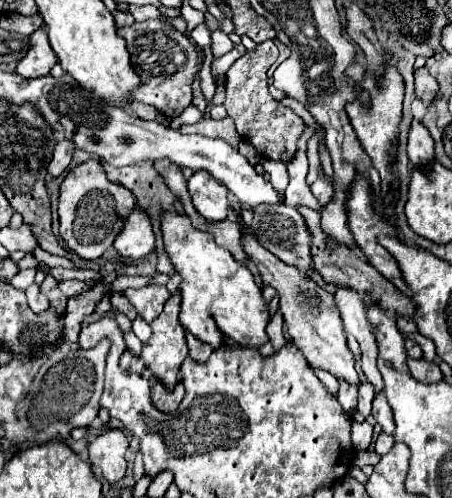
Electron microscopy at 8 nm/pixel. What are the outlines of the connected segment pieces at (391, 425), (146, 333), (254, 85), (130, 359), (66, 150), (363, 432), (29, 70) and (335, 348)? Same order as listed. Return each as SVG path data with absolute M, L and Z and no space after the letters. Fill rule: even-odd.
M377 394L373 400L373 416L377 420L377 424L383 428L385 434L393 434L395 432L395 422L393 422L393 412L391 406L385 400L385 394Z
M137 316L137 318L133 320L133 332L135 332L135 336L137 336L141 342L147 342L149 336L151 336L151 326L149 326L141 316Z
M265 40L255 46L253 52L245 52L227 72L227 98L223 102L227 114L235 120L237 132L243 140L249 140L253 148L265 158L289 162L295 156L297 140L303 132L303 120L287 106L277 102L269 94L267 72L277 62L279 50L273 40Z
M125 352L123 354L123 368L125 370L131 370L131 372L137 372L137 374L141 374L143 372L143 368L145 368L145 364L141 362L141 358L137 358L137 356L133 356L131 352Z
M71 140L57 142L55 152L53 152L53 160L49 164L49 174L55 176L55 178L61 176L65 172L65 168L69 166L69 162L71 162L71 154L73 154L73 142Z
M353 424L351 426L351 442L355 444L355 450L365 450L371 444L371 438L373 438L371 424Z
M39 28L29 36L29 50L25 58L17 64L15 74L23 78L39 78L39 76L47 76L55 64L57 64L57 56L47 40L47 32Z
M247 232L247 236L243 238L243 246L247 248L247 254L255 262L255 266L259 268L263 282L277 290L279 310L283 314L289 340L303 352L305 360L311 366L319 366L319 368L331 372L333 376L345 378L349 384L357 386L359 376L355 372L355 360L353 360L351 350L347 348L343 322L339 318L339 310L335 306L333 294L323 290L321 286L317 286L311 278L305 278L295 266L283 264L283 260L279 260L269 250L265 250L259 242L255 242L255 236L251 232Z

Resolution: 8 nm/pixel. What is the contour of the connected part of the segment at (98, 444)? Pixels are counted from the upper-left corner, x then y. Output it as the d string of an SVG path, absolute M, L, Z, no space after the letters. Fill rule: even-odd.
M105 430L89 442L89 462L99 466L107 482L119 482L127 472L127 436L121 430Z

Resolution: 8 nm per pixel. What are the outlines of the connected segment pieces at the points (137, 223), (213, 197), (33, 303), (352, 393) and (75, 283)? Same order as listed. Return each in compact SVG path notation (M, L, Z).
M137 208L127 218L125 228L121 230L121 234L117 236L113 246L125 262L147 256L155 246L155 236L153 236L153 230L151 230L149 216L143 210Z
M199 170L189 178L189 194L195 210L207 220L225 220L223 218L223 202L229 212L229 192L223 184L219 184L211 174Z
M36 283L30 285L26 290L27 303L35 313L41 313L48 310L50 303L48 298L40 291L40 286Z
M341 380L341 382L343 382L343 384L339 386L339 396L337 396L337 398L339 398L343 410L349 412L349 410L353 410L353 408L357 406L357 388L345 384L345 380Z
M77 279L61 280L59 281L59 289L67 297L75 297L85 291L85 283Z

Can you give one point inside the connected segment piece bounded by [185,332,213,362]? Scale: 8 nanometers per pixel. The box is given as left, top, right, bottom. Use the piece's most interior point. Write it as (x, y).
(199, 350)

